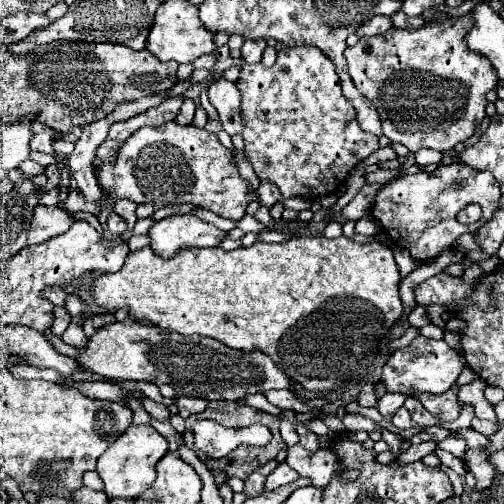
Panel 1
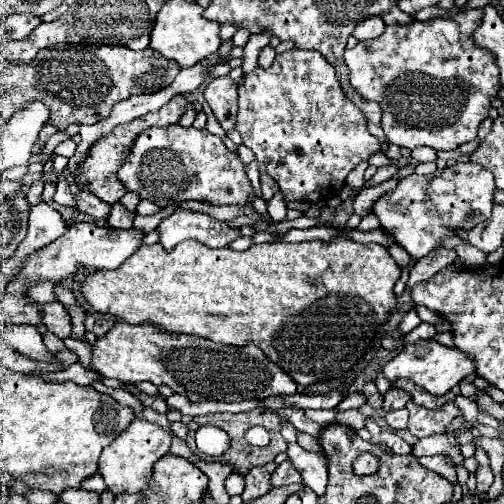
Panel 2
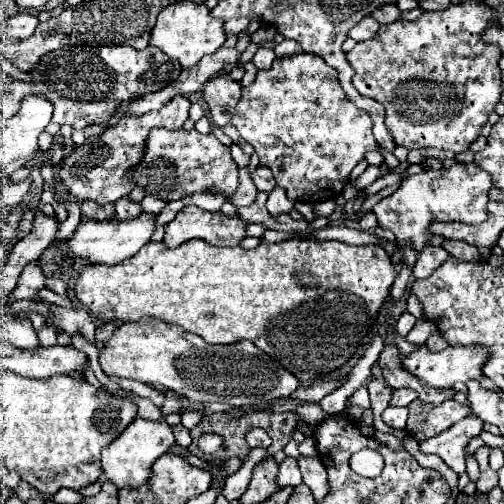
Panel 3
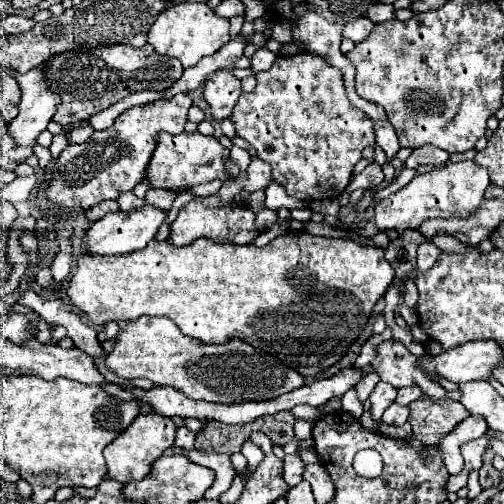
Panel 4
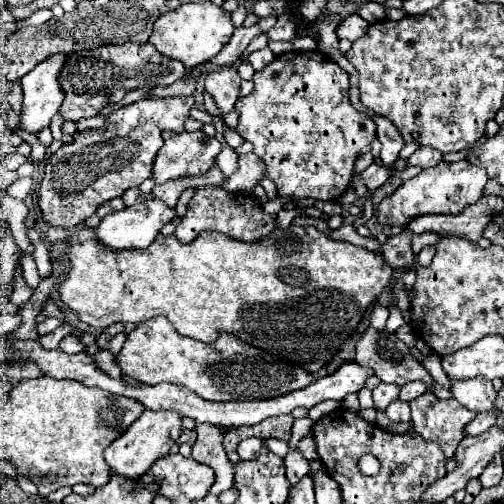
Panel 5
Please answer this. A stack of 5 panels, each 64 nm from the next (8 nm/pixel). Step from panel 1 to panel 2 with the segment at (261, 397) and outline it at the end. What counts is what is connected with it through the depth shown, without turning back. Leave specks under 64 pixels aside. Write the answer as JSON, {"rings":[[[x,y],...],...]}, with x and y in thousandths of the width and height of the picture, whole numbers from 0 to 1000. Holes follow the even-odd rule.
{"rings":[[[558,810],[546,819],[569,827],[589,853],[619,865],[631,867],[639,855],[641,845],[607,829],[599,812]]]}

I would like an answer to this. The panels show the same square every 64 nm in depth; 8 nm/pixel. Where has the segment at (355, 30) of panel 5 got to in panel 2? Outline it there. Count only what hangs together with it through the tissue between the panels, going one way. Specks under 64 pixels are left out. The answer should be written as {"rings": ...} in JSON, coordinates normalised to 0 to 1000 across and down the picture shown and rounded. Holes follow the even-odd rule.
{"rings":[[[734,32],[734,36],[726,36],[722,44],[710,48],[710,56],[698,63],[698,71],[710,75],[710,79],[738,79],[738,75],[754,71],[762,63],[762,56],[766,52],[754,40],[754,32]]]}

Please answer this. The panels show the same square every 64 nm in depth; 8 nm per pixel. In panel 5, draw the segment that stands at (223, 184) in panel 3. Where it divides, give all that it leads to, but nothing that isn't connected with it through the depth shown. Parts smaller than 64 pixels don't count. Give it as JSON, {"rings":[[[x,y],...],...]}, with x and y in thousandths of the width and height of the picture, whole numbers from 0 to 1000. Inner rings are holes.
{"rings":[[[401,258],[321,262],[321,278],[325,290],[306,317],[310,365],[413,341],[429,325],[425,313],[440,298],[440,286],[429,274],[409,270]]]}

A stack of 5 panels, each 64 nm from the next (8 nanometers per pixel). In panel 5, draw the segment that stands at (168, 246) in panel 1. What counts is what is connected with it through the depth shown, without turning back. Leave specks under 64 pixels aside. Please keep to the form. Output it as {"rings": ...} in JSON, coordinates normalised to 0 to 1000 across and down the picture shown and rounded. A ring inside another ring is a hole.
{"rings":[[[409,369],[409,373],[389,373],[389,385],[373,405],[369,429],[349,448],[349,468],[357,480],[381,480],[397,460],[429,456],[468,476],[500,480],[528,468],[544,452],[548,452],[548,425],[524,421],[516,401],[500,385],[460,385],[448,381],[440,369]]]}

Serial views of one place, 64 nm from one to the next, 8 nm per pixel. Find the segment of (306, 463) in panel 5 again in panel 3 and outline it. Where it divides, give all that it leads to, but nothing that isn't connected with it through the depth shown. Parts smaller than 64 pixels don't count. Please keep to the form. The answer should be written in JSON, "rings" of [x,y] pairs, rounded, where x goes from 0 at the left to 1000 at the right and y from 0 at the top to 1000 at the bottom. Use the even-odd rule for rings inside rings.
{"rings":[[[575,905],[563,909],[563,917],[556,921],[556,937],[552,937],[552,960],[556,964],[591,964],[591,960],[599,960],[599,944],[595,944],[587,909],[575,909]]]}

